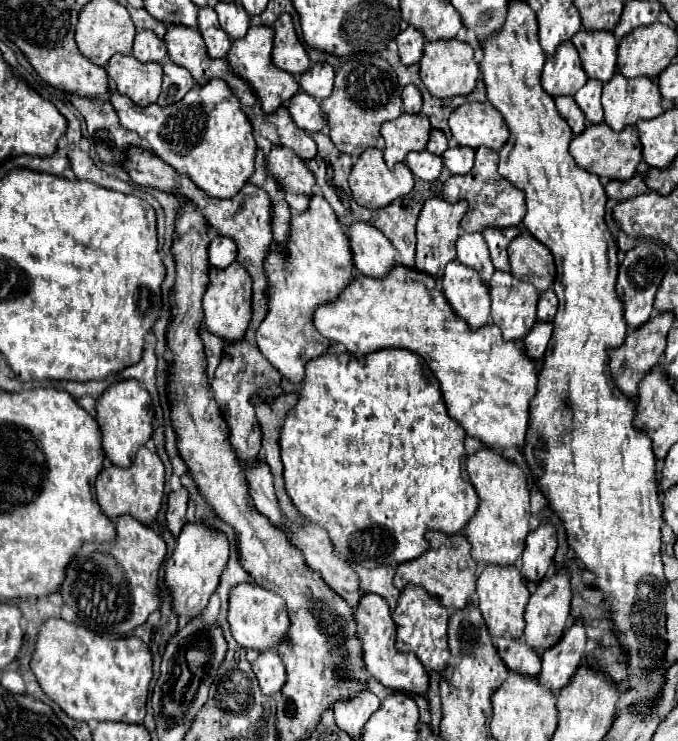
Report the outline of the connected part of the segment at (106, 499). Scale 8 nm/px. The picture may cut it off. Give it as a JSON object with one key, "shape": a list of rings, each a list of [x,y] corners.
{"shape":[[[140,448],[128,468],[120,468],[120,466],[106,462],[100,476],[96,478],[94,486],[96,486],[96,500],[102,508],[102,512],[110,520],[114,520],[116,516],[122,516],[122,514],[130,514],[132,518],[140,520],[142,524],[152,524],[156,520],[158,510],[162,508],[164,464],[160,462],[158,454],[150,452],[148,448]]]}

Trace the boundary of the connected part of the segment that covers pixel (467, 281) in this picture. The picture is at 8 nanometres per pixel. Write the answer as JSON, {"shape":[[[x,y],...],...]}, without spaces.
{"shape":[[[458,260],[448,264],[442,276],[442,292],[454,314],[462,318],[470,330],[478,330],[488,324],[488,288],[480,284],[480,278],[472,272],[472,268],[464,268]]]}

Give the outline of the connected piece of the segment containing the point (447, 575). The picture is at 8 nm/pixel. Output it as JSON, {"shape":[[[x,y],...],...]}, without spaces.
{"shape":[[[428,530],[426,540],[430,544],[430,550],[424,552],[422,556],[414,558],[414,560],[408,560],[408,562],[400,564],[396,568],[396,574],[394,574],[394,586],[398,590],[404,590],[406,584],[422,586],[428,594],[436,596],[440,600],[440,604],[444,604],[444,608],[452,614],[458,608],[464,608],[468,598],[474,596],[478,564],[472,560],[470,544],[468,544],[468,540],[464,540],[462,532],[456,532],[456,534],[448,536],[444,532]]]}

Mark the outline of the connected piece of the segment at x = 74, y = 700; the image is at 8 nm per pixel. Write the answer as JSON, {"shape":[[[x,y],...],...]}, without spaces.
{"shape":[[[48,618],[38,630],[36,650],[30,660],[30,670],[34,672],[44,694],[52,698],[74,720],[82,720],[82,722],[114,720],[128,724],[142,724],[144,720],[148,684],[152,680],[152,654],[140,638],[130,636],[130,638],[110,640],[90,632],[84,626],[66,622],[62,618]]]}

